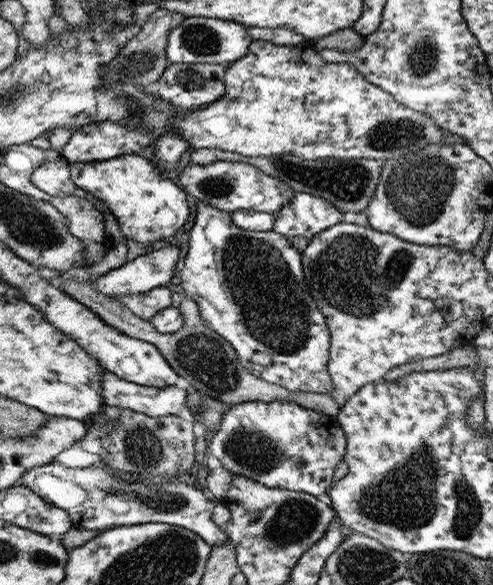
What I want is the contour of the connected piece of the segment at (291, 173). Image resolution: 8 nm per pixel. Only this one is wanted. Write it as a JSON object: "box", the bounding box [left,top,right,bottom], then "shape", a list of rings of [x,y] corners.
{"box":[189,148,382,212],"shape":[[[192,148],[189,161],[195,165],[206,166],[213,162],[245,162],[271,175],[273,178],[284,180],[295,193],[317,195],[333,203],[340,211],[365,212],[367,205],[375,194],[382,163],[377,160],[355,158],[354,160],[305,160],[293,154],[272,154],[271,156],[243,156],[236,152],[216,148]]]}

